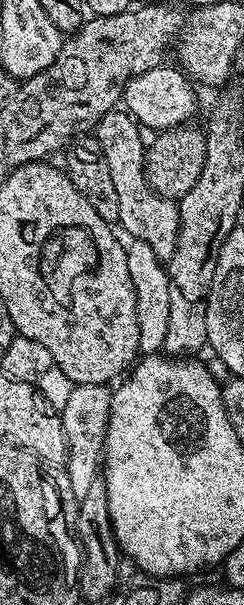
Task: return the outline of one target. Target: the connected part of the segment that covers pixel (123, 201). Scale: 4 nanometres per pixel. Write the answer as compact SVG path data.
M113 110L96 124L94 137L101 146L106 165L110 168L115 193L118 194L119 227L124 227L132 240L149 243L157 258L167 262L176 253L180 229L180 206L173 197L163 196L148 185L148 175L144 173L146 147L141 141L140 127L141 125L137 124L127 111Z

